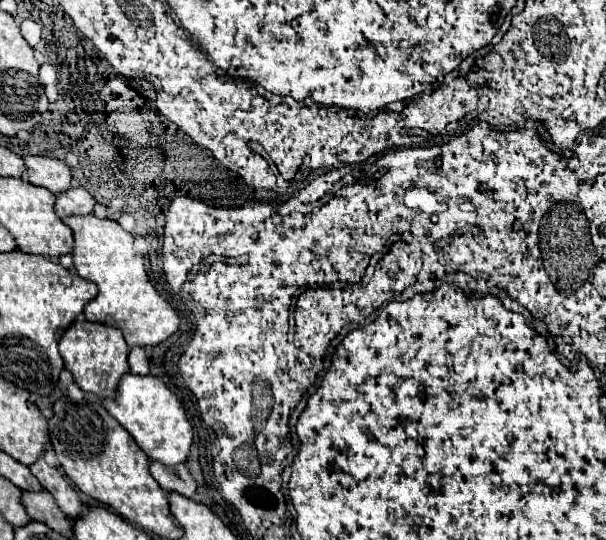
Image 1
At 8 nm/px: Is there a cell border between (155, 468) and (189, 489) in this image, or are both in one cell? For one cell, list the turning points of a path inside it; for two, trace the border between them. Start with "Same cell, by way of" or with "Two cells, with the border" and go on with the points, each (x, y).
Same cell, by way of (171, 477)

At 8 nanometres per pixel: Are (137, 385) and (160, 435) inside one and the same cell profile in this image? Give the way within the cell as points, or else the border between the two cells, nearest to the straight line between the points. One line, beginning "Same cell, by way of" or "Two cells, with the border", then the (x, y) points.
Same cell, by way of (148, 409)

